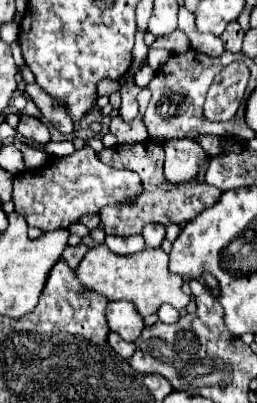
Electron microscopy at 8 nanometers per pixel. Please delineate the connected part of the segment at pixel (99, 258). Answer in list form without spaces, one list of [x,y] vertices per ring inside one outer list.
[[[99,245],[99,247],[89,249],[89,253],[83,257],[83,261],[75,273],[87,289],[105,295],[109,301],[127,299],[127,301],[135,303],[137,311],[145,317],[145,315],[157,313],[157,309],[163,303],[169,303],[175,309],[185,309],[189,303],[189,295],[185,295],[181,289],[183,277],[171,273],[167,269],[167,261],[169,261],[169,255],[161,247],[143,249],[141,253],[123,257],[123,255],[117,255],[111,249],[107,249],[107,245]]]

